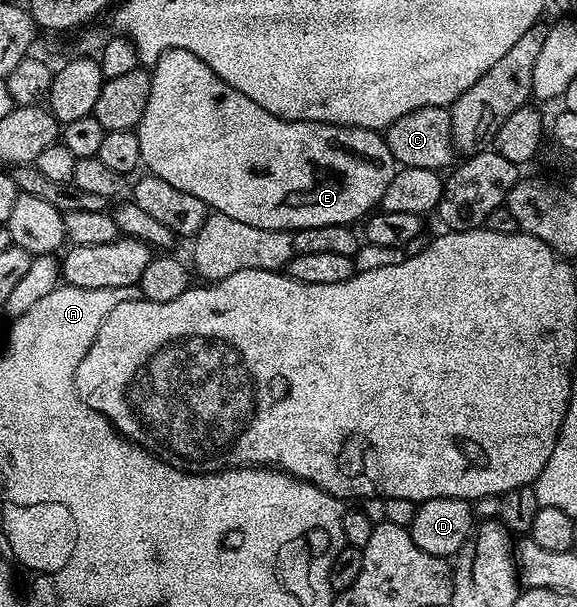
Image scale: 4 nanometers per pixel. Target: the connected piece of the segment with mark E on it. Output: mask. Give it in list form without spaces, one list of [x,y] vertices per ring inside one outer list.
[[[171,49],[164,51],[159,57],[157,63],[152,64],[151,74],[151,97],[147,100],[147,109],[143,113],[143,121],[139,121],[137,126],[137,136],[139,137],[139,149],[141,150],[142,164],[152,174],[158,175],[163,181],[167,181],[167,185],[175,185],[175,189],[183,189],[183,193],[191,193],[191,197],[199,197],[199,201],[203,201],[205,206],[219,214],[226,214],[233,217],[237,221],[243,221],[246,225],[253,225],[258,229],[267,230],[283,230],[283,231],[302,231],[303,229],[311,229],[319,225],[353,225],[358,221],[364,220],[380,204],[383,193],[387,193],[387,185],[391,185],[391,177],[395,177],[395,173],[399,170],[399,164],[391,157],[391,149],[387,149],[384,138],[376,131],[368,131],[362,127],[344,127],[343,125],[335,125],[334,123],[312,123],[311,121],[295,121],[294,119],[280,119],[271,113],[267,113],[267,109],[263,109],[263,105],[255,105],[255,101],[251,101],[251,97],[247,97],[243,93],[239,93],[239,89],[235,89],[231,85],[227,85],[227,81],[219,78],[212,69],[203,61],[199,61],[199,57],[195,57],[195,53],[187,53],[187,49]]]

